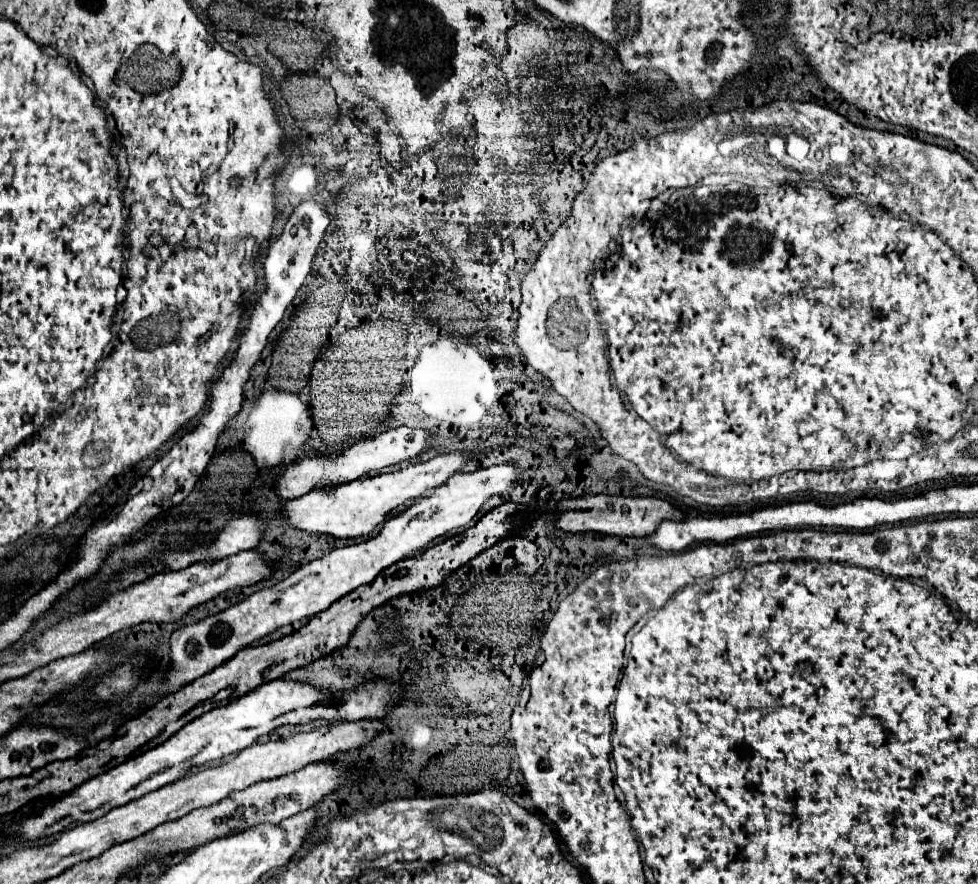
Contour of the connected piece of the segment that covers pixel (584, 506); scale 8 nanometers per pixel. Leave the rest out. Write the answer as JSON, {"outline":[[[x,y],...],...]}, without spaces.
{"outline":[[[578,496],[560,500],[556,528],[568,534],[576,532],[602,532],[612,536],[648,536],[662,520],[680,520],[684,514],[676,510],[670,502],[658,498],[624,498],[624,496]]]}

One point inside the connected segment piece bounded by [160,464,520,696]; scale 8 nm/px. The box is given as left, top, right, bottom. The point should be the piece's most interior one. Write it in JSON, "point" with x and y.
{"point":[197,649]}

